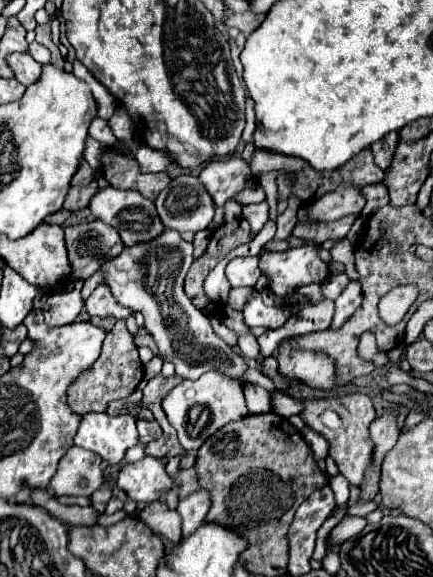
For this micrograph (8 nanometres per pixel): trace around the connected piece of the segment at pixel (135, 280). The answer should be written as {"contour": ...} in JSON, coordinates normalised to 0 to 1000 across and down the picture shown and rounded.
{"contour":[[[379,399],[360,416],[342,416],[342,423],[286,426],[286,437],[259,451],[240,451],[231,468],[273,523],[333,544],[333,565],[351,575],[370,620],[397,627],[411,652],[453,659],[494,638],[564,666],[559,655],[573,641],[568,624],[494,579],[476,544],[448,534],[425,510],[425,478],[448,454],[443,437],[443,419],[430,419],[406,399]]]}

